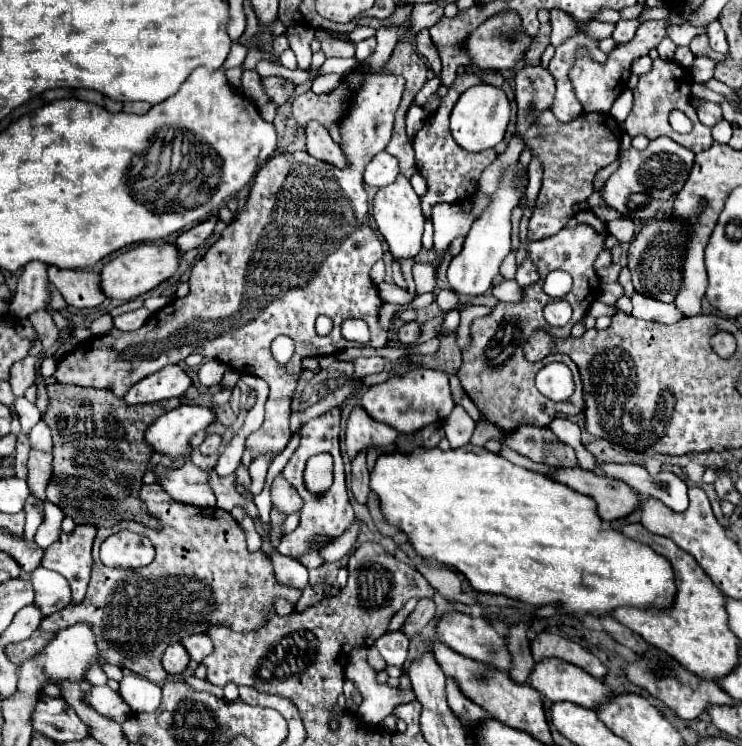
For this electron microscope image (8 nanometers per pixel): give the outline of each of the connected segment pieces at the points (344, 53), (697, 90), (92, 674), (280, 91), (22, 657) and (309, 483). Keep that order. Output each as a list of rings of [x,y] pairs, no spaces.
[[[316,29],[316,37],[322,41],[322,51],[326,57],[352,57],[354,55],[354,45],[348,41],[338,41],[326,35],[322,29]]]
[[[693,83],[691,91],[693,97],[698,99],[704,99],[706,101],[711,101],[717,104],[721,104],[725,101],[724,97],[716,92],[713,92],[704,85],[698,85],[697,83]]]
[[[90,665],[90,667],[86,669],[86,679],[88,679],[92,685],[106,685],[106,681],[108,681],[108,677],[106,677],[106,673],[102,671],[100,665]]]
[[[264,77],[262,79],[262,87],[266,91],[266,95],[276,103],[282,105],[292,97],[294,89],[286,89],[286,83],[282,77]]]
[[[34,631],[28,639],[24,639],[24,641],[20,641],[20,643],[10,643],[10,645],[6,645],[4,653],[6,653],[6,657],[8,657],[12,663],[22,665],[24,661],[28,661],[28,659],[32,659],[34,655],[42,653],[44,647],[46,647],[46,643],[50,643],[52,639],[54,639],[54,633]]]
[[[318,453],[308,459],[304,469],[304,485],[314,495],[324,495],[332,485],[332,457]]]

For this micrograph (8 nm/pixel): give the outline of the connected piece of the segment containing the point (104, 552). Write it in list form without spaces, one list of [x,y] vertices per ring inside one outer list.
[[[124,530],[102,542],[100,558],[107,567],[135,569],[152,563],[154,547],[145,536]]]

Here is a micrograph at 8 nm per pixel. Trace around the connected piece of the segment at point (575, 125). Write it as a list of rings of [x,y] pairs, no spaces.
[[[522,67],[516,77],[516,103],[518,103],[518,137],[540,159],[544,177],[542,189],[536,199],[536,211],[528,223],[528,241],[538,241],[558,233],[574,215],[572,205],[582,203],[592,195],[592,179],[598,169],[610,165],[618,157],[620,127],[608,113],[582,113],[580,117],[562,123],[552,113],[554,105],[554,77],[550,71],[536,67]]]

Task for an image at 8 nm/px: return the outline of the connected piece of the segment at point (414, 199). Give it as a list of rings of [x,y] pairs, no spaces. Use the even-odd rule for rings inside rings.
[[[400,173],[394,183],[380,187],[374,197],[374,203],[372,203],[372,213],[374,213],[374,221],[376,221],[378,231],[386,237],[390,253],[394,257],[414,257],[420,251],[420,247],[422,247],[420,239],[424,233],[426,219],[424,219],[424,213],[420,207],[420,199],[414,193],[408,177],[404,177]]]

